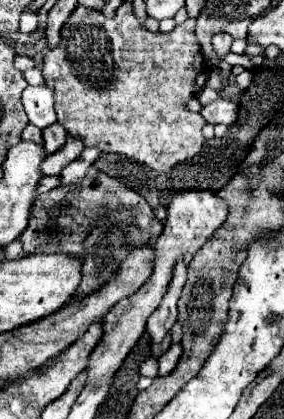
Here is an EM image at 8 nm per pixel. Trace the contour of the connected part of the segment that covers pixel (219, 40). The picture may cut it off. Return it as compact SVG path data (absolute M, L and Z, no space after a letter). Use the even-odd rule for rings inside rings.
M216 34L212 38L212 46L218 58L224 58L230 52L230 44L232 44L232 36L230 34Z

